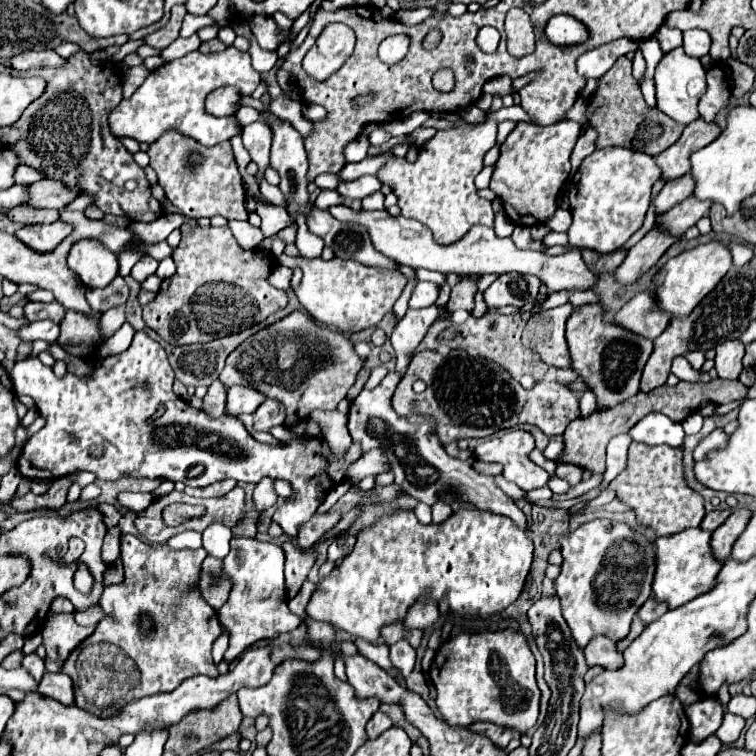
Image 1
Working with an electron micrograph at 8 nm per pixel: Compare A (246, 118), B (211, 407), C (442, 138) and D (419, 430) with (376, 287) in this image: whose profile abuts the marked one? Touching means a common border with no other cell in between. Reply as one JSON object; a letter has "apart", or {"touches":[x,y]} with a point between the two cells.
{"A":"apart","B":"apart","C":"apart","D":"apart"}

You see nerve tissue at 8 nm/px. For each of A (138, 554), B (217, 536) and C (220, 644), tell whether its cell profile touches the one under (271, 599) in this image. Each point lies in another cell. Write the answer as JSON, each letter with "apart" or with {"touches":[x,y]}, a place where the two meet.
{"A":{"touches":[219,619]},"B":{"touches":[229,547]},"C":{"touches":[228,642]}}

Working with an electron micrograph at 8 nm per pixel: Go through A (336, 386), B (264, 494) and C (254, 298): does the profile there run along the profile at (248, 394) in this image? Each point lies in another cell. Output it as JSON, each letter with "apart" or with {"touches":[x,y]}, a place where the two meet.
{"A":{"touches":[248,387]},"B":"apart","C":"apart"}

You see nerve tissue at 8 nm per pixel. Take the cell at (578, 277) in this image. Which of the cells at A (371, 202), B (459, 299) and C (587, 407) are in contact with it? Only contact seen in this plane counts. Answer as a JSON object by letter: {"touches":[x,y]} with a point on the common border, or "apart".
{"A":{"touches":[372,210]},"B":{"touches":[470,275]},"C":"apart"}

